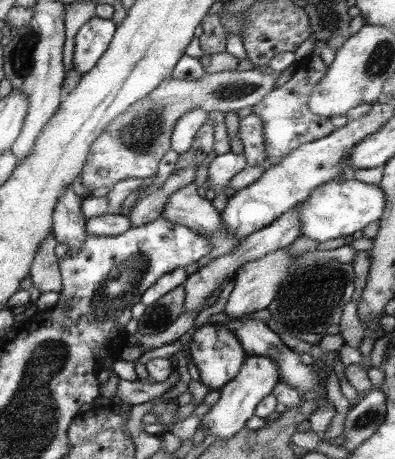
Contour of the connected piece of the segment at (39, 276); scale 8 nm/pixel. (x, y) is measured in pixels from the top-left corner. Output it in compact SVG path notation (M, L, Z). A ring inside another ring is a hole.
M48 234L43 245L40 246L39 253L36 254L35 261L32 263L33 286L39 290L39 294L51 291L61 293L62 291L63 278L54 248L57 243L54 234Z

